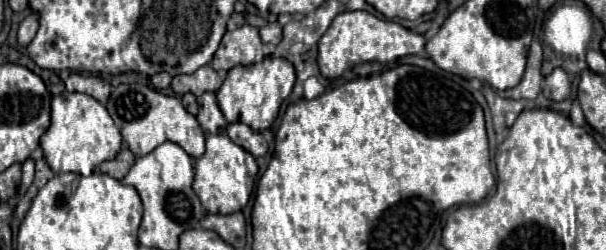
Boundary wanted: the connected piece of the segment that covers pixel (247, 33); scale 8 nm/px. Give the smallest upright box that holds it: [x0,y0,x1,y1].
[213,25,263,71]

